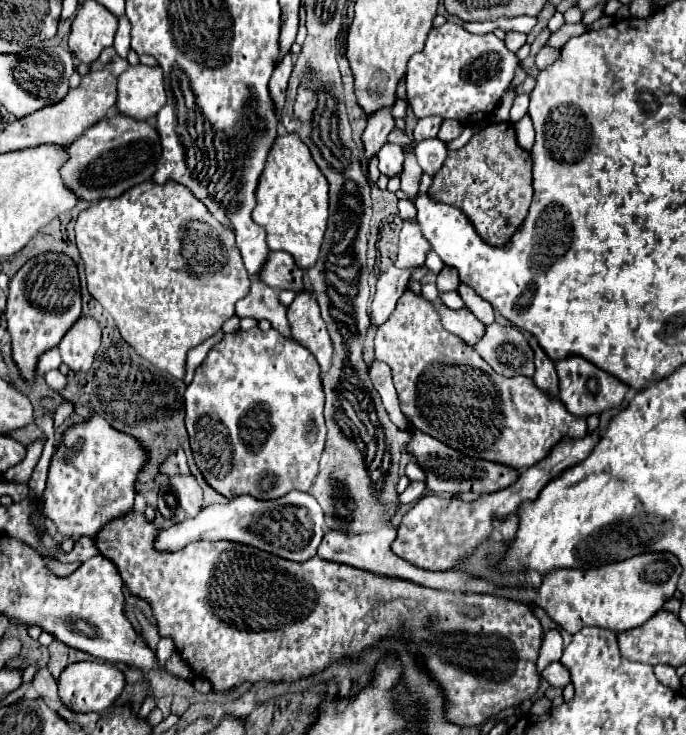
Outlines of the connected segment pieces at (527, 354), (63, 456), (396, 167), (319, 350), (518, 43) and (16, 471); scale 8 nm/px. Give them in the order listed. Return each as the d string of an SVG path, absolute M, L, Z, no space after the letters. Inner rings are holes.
M488 325L486 335L474 349L500 375L534 375L534 353L528 339L512 325Z
M94 415L90 421L78 423L64 433L64 441L50 461L42 509L62 535L72 539L82 535L94 537L108 521L132 511L134 481L144 463L146 455L130 435L112 431L106 421Z
M386 143L382 151L378 151L378 169L386 177L396 177L402 175L402 163L404 163L404 153L398 145Z
M302 291L296 295L294 303L288 307L288 321L292 337L316 357L322 375L326 375L332 365L334 349L312 291Z
M506 33L504 43L506 43L506 47L508 47L510 51L516 53L516 51L526 43L526 35L524 35L524 33Z
M36 441L36 443L32 443L32 445L28 447L26 457L24 457L18 465L10 467L8 471L4 471L2 477L4 477L8 483L12 483L12 481L28 483L28 479L30 479L30 475L32 475L32 469L36 467L36 463L38 463L38 459L40 459L42 447L44 447L44 441Z

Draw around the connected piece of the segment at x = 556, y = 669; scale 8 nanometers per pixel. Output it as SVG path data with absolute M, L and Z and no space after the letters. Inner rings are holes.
M554 661L554 663L550 663L546 669L544 669L544 679L552 685L552 687L564 687L564 685L568 685L570 683L570 673L562 667L562 663L558 663L558 661Z

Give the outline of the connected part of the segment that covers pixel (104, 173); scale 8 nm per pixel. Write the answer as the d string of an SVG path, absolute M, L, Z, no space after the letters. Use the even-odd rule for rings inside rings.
M116 113L86 129L66 147L66 153L68 161L60 167L62 181L80 201L94 203L106 197L118 197L130 187L148 181L162 147L150 121L136 121Z

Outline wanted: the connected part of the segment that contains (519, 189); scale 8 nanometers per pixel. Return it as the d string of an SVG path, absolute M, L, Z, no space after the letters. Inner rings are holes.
M510 123L486 125L462 149L448 153L442 169L434 175L430 195L434 201L462 209L486 243L504 245L532 203L532 157L516 143Z

